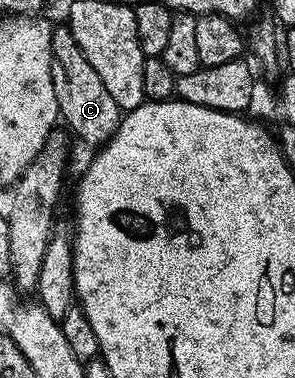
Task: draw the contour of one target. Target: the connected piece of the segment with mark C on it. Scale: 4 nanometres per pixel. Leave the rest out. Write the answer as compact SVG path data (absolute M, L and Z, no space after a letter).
M66 24L55 25L51 34L51 52L56 71L53 71L54 96L57 97L60 118L70 130L91 148L98 148L112 138L122 117L106 84L82 54L73 33Z

